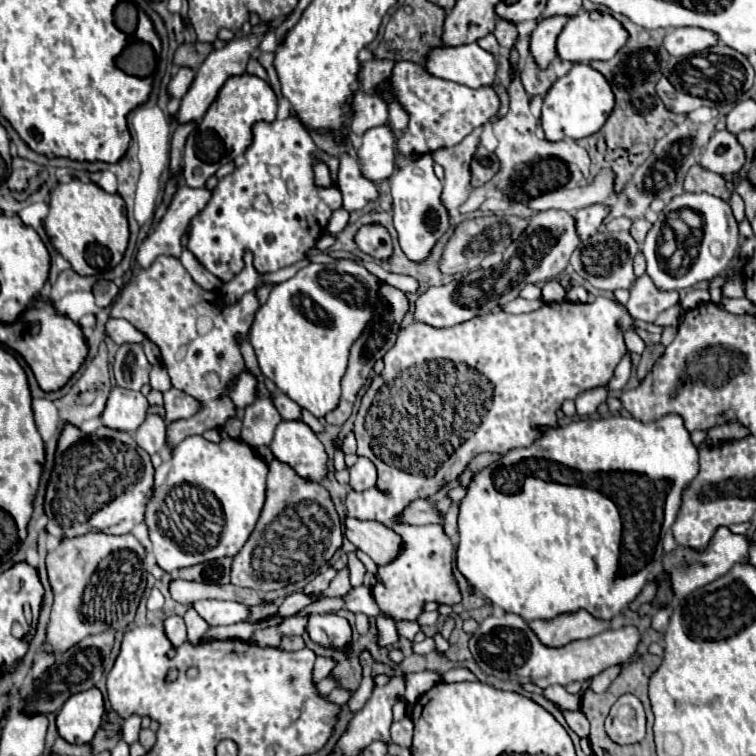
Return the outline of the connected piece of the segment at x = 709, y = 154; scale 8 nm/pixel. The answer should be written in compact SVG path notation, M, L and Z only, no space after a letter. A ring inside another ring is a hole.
M716 131L706 145L700 165L714 173L736 173L744 165L744 147L730 131Z

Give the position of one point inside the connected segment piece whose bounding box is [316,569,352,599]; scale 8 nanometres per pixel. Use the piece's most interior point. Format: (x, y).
(340, 584)

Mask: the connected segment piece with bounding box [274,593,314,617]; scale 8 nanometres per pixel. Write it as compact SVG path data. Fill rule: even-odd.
M294 593L290 597L286 597L286 601L278 607L278 611L274 615L278 617L288 617L292 613L298 613L300 609L304 609L306 605L310 605L310 601L314 601L314 597L306 597L304 593Z

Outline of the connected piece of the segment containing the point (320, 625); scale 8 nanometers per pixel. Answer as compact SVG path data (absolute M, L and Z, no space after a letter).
M310 615L308 621L310 639L324 649L342 649L350 645L352 629L344 617L338 615Z

